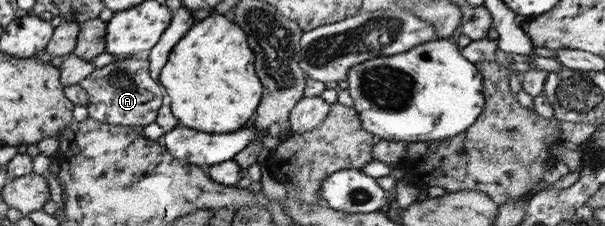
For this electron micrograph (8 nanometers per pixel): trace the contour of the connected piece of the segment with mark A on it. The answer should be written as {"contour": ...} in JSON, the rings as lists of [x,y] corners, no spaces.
{"contour":[[[119,58],[106,66],[95,68],[77,85],[87,96],[88,116],[100,123],[122,126],[146,126],[153,122],[156,111],[165,97],[163,88],[149,75],[147,60]]]}

